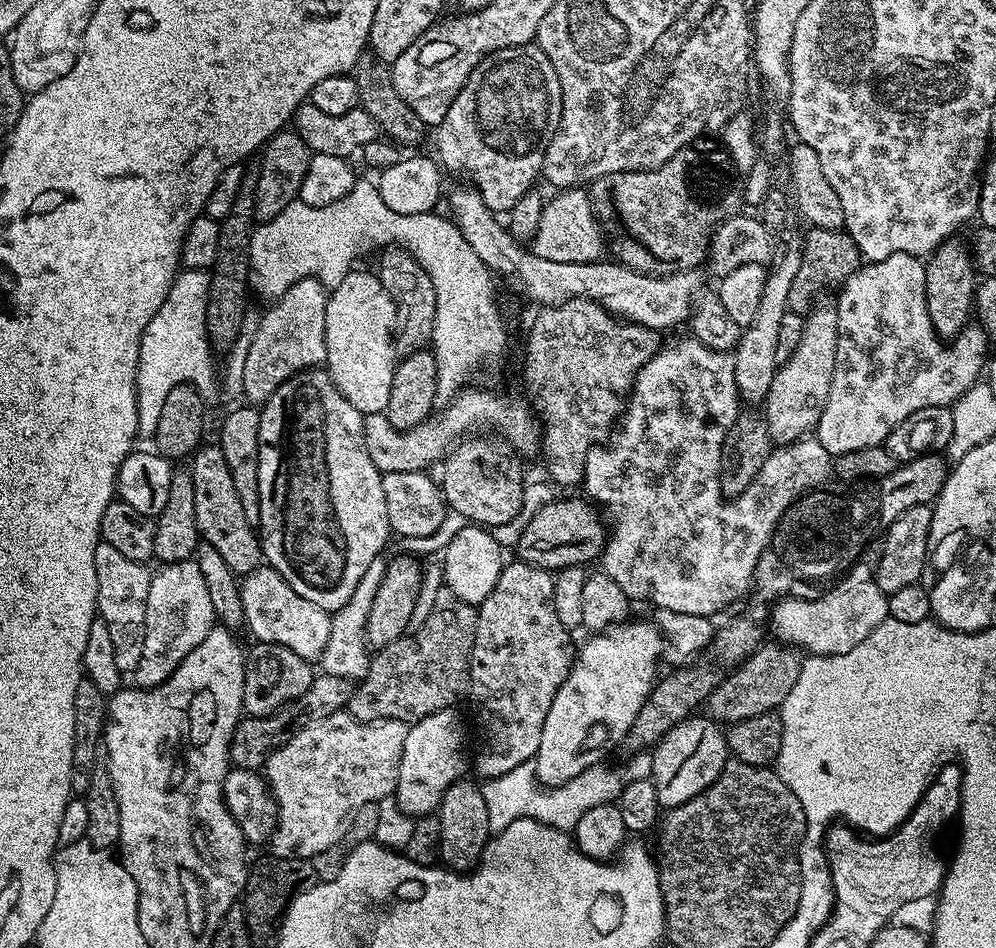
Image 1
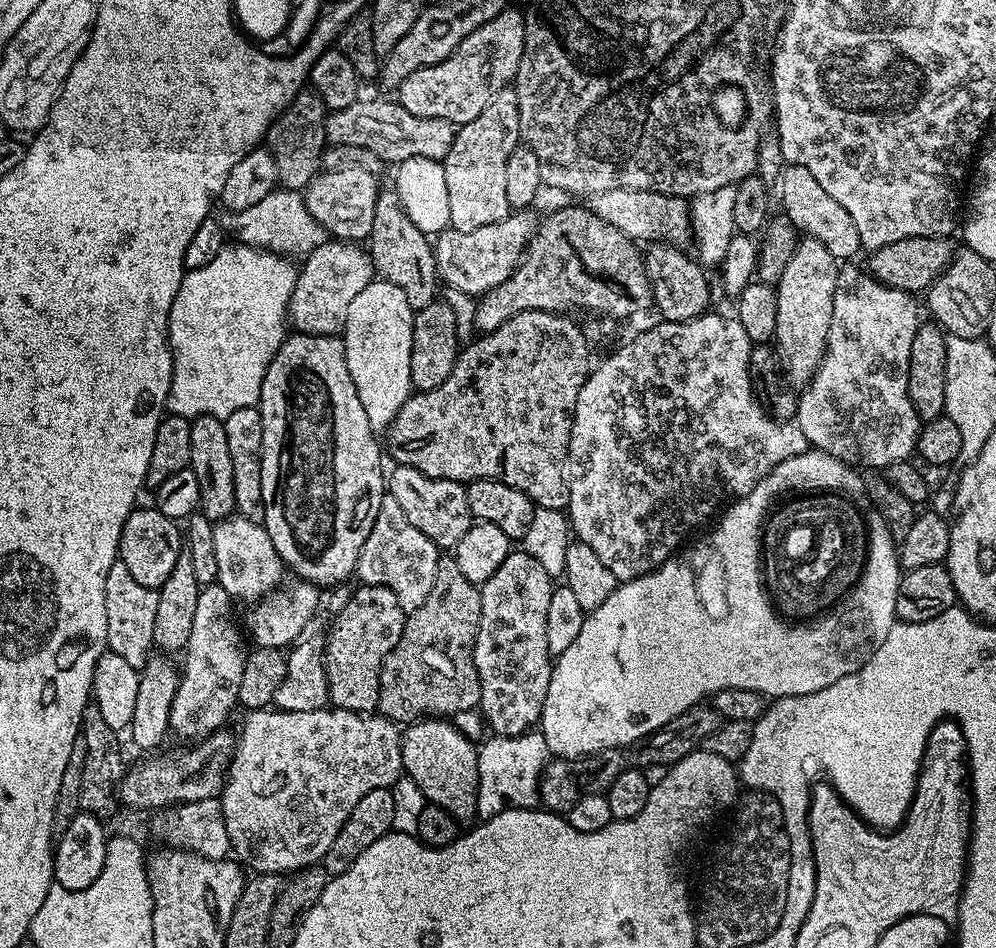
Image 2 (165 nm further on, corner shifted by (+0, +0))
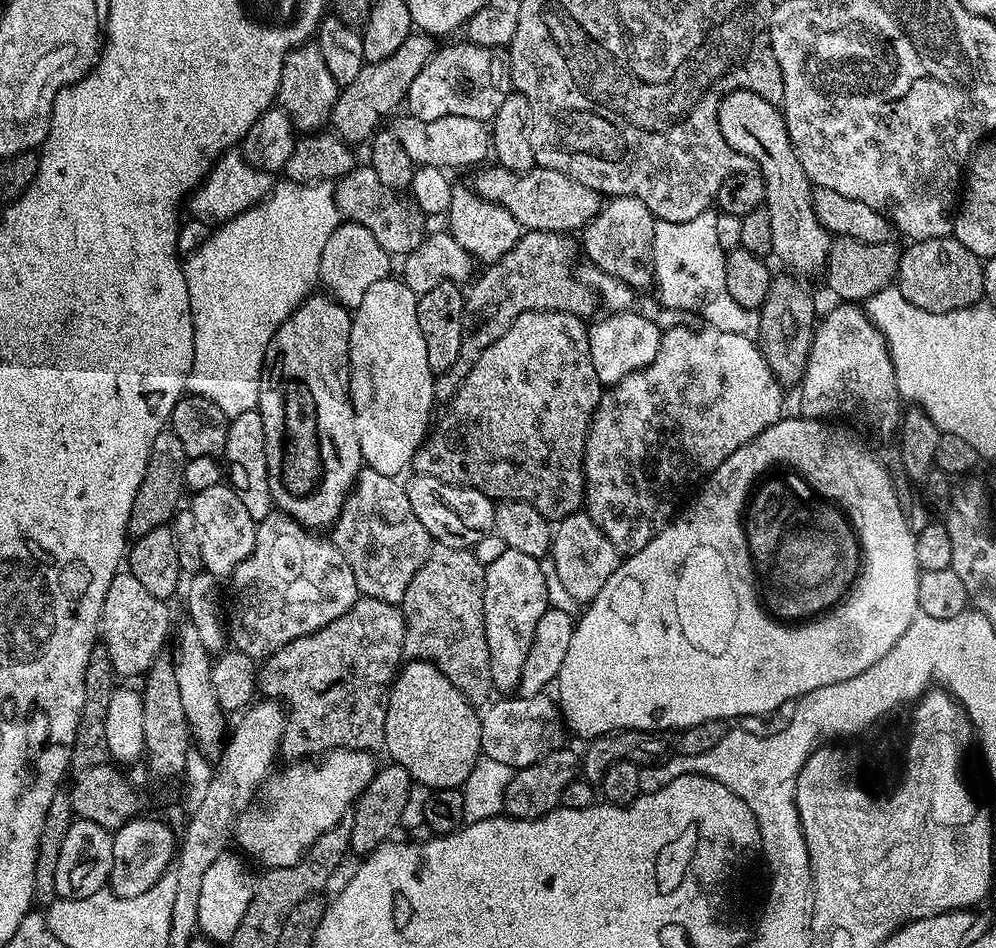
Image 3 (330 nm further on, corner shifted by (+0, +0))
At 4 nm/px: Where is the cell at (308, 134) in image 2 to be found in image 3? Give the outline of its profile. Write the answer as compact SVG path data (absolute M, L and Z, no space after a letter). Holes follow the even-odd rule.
M305 42L286 54L276 100L279 107L291 118L297 133L311 134L329 123L334 102L340 96L340 89L341 85L334 82L334 74L330 74L326 66L326 58L322 58L319 43Z

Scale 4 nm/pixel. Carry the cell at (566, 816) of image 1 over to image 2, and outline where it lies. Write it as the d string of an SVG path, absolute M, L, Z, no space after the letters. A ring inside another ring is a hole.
M529 730L521 736L489 735L479 745L478 758L478 806L476 815L489 820L506 808L535 809L540 794L540 776L544 773L546 749L544 736L539 730Z

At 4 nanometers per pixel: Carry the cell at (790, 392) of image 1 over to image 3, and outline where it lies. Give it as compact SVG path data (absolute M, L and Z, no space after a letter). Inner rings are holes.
M740 88L725 96L718 106L718 130L722 130L722 138L738 154L746 154L755 162L761 178L764 180L764 204L770 214L770 231L774 234L772 243L772 256L780 259L785 264L785 269L791 270L797 277L809 278L816 271L818 273L825 267L828 250L831 248L833 237L824 229L822 222L814 214L812 205L813 183L809 180L806 170L802 170L802 162L798 162L798 154L794 154L794 146L790 142L788 127L784 121L784 113L777 105L771 104L753 92Z

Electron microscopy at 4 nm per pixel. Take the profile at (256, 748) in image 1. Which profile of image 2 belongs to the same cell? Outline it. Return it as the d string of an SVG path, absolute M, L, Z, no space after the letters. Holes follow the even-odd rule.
M221 730L188 746L185 752L176 752L173 756L153 755L153 760L144 760L133 768L131 765L125 771L118 789L119 803L144 812L147 808L163 810L186 802L215 800L224 790L224 781L235 751L236 736L228 730Z

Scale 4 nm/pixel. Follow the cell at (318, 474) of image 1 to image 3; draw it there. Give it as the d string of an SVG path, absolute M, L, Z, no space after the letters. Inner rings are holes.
M327 294L309 296L278 326L261 368L258 410L266 430L266 470L272 502L279 511L313 530L328 530L336 523L344 497L351 491L362 467L354 406L348 389L352 317L349 309Z

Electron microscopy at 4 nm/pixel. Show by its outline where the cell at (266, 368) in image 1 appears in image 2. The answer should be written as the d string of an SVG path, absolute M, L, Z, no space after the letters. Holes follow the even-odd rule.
M325 239L311 254L303 257L299 265L288 306L287 319L291 327L306 336L340 336L350 302L354 302L358 290L366 290L373 279L372 257L359 243Z

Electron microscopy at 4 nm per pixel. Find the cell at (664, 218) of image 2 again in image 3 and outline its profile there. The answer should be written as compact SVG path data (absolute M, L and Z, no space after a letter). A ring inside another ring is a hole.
M499 166L488 167L481 167L477 171L481 172L477 174L476 184L474 183L476 195L510 210L510 214L521 229L529 232L572 234L583 229L584 225L588 224L601 210L601 193L590 186L575 184L569 176L558 170L537 166L528 172L519 173Z

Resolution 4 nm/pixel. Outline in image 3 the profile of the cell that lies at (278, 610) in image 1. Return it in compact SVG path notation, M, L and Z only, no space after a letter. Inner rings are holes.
M221 482L218 486L210 486L208 490L202 490L201 492L195 493L191 497L190 507L194 514L194 522L198 522L198 539L202 542L202 562L204 563L204 571L214 574L217 578L228 578L231 577L232 572L240 565L240 563L249 556L254 550L254 538L256 537L256 526L257 521L250 518L250 513L243 508L242 502L238 498L238 494L234 494L234 490L227 483Z

